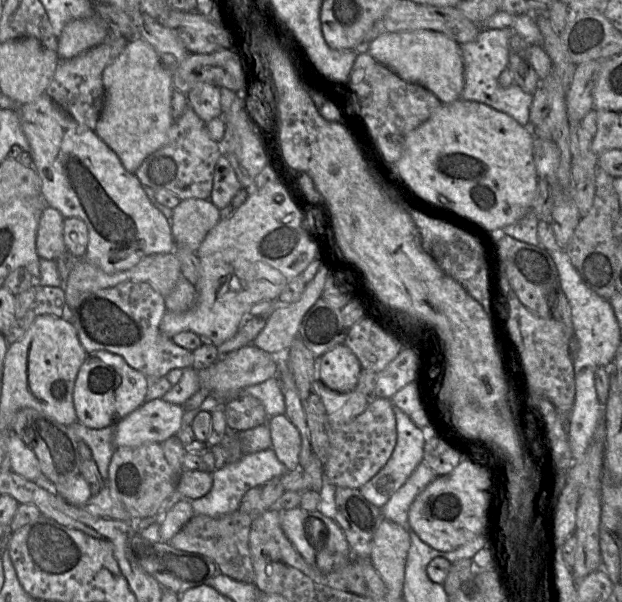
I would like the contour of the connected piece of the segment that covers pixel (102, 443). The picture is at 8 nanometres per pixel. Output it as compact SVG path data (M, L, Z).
M78 421L69 425L79 440L84 441L90 448L92 458L96 462L105 484L108 478L109 464L116 450L114 444L115 426L111 425L103 429L90 429Z

